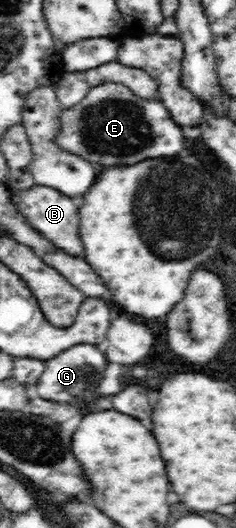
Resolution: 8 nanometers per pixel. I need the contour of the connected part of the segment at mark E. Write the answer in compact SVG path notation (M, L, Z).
M113 82L90 88L80 103L59 109L58 121L60 127L54 142L69 154L87 158L87 162L99 164L101 168L131 166L147 158L175 156L185 140L180 126L161 100L139 98L126 86Z

